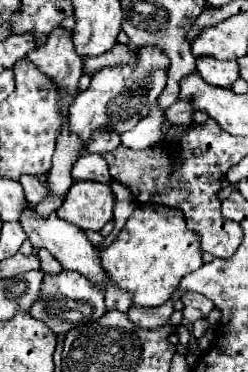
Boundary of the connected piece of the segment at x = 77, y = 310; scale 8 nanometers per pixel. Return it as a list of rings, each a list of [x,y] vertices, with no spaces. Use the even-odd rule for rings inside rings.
[[[61,270],[59,274],[45,272],[45,280],[41,282],[41,296],[29,308],[29,314],[41,322],[45,322],[53,334],[67,334],[69,330],[87,324],[91,320],[99,320],[107,312],[103,304],[103,294],[91,286],[91,282],[79,272]]]

